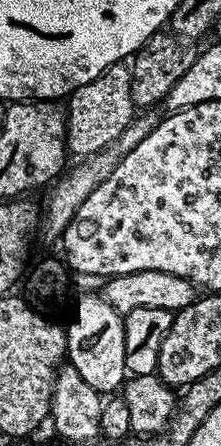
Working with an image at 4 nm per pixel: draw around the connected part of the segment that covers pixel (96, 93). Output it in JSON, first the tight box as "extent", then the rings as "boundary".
{"extent":[65,63,137,159],"boundary":[[[123,63],[111,65],[104,73],[97,75],[97,79],[77,87],[75,92],[66,98],[65,112],[67,114],[68,154],[75,156],[76,153],[76,158],[86,159],[95,153],[103,153],[107,146],[112,145],[121,135],[121,131],[125,131],[125,127],[129,127],[131,120],[137,116],[137,107],[133,103],[133,95],[131,94],[130,68]]]}

